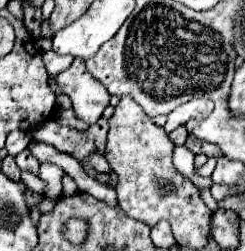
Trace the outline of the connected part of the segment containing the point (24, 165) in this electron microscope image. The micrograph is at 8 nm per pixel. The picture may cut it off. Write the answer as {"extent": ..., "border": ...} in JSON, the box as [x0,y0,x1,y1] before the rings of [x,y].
{"extent":[17,149,39,173],"border":[[[25,149],[23,153],[17,155],[17,165],[21,171],[31,171],[31,173],[39,173],[39,161],[35,161],[35,157],[31,155],[29,149]]]}

